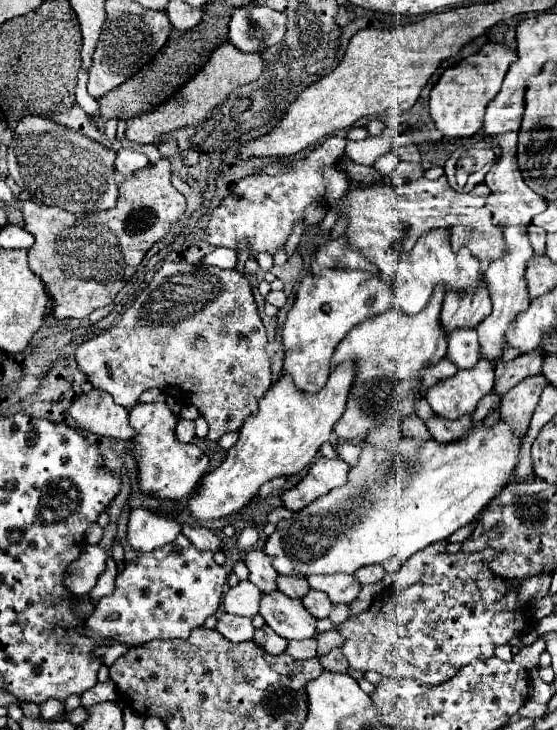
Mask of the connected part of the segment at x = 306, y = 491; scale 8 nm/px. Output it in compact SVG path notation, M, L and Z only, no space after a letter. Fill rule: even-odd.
M316 458L314 464L310 466L308 474L290 490L286 490L280 500L282 506L288 510L302 510L322 494L328 494L332 488L346 484L346 474L348 474L348 464L340 458L330 460L330 458Z

